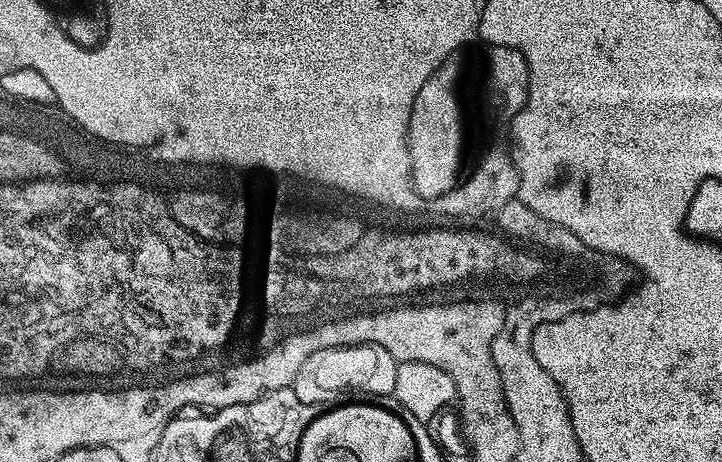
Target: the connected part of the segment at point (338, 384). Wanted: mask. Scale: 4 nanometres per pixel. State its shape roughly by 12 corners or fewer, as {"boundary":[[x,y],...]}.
{"boundary":[[374,342],[316,348],[303,404],[394,390],[397,360]]}

